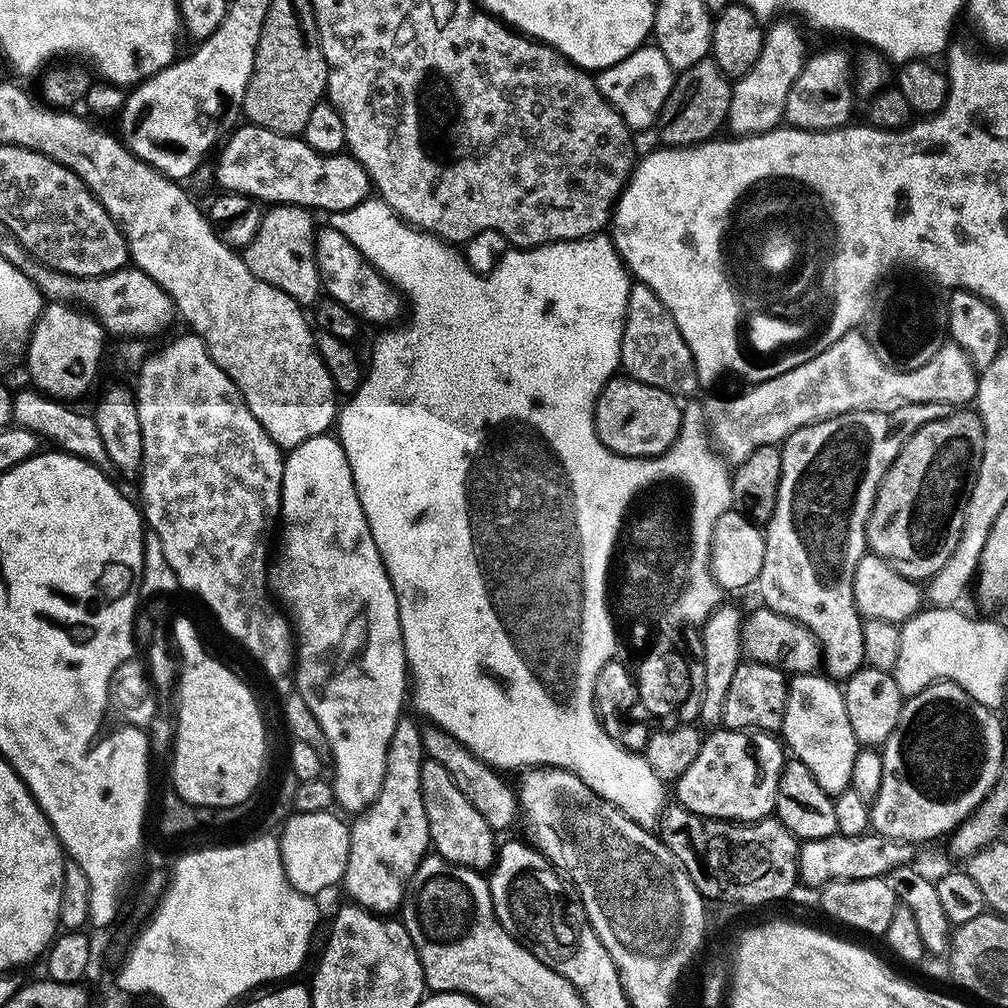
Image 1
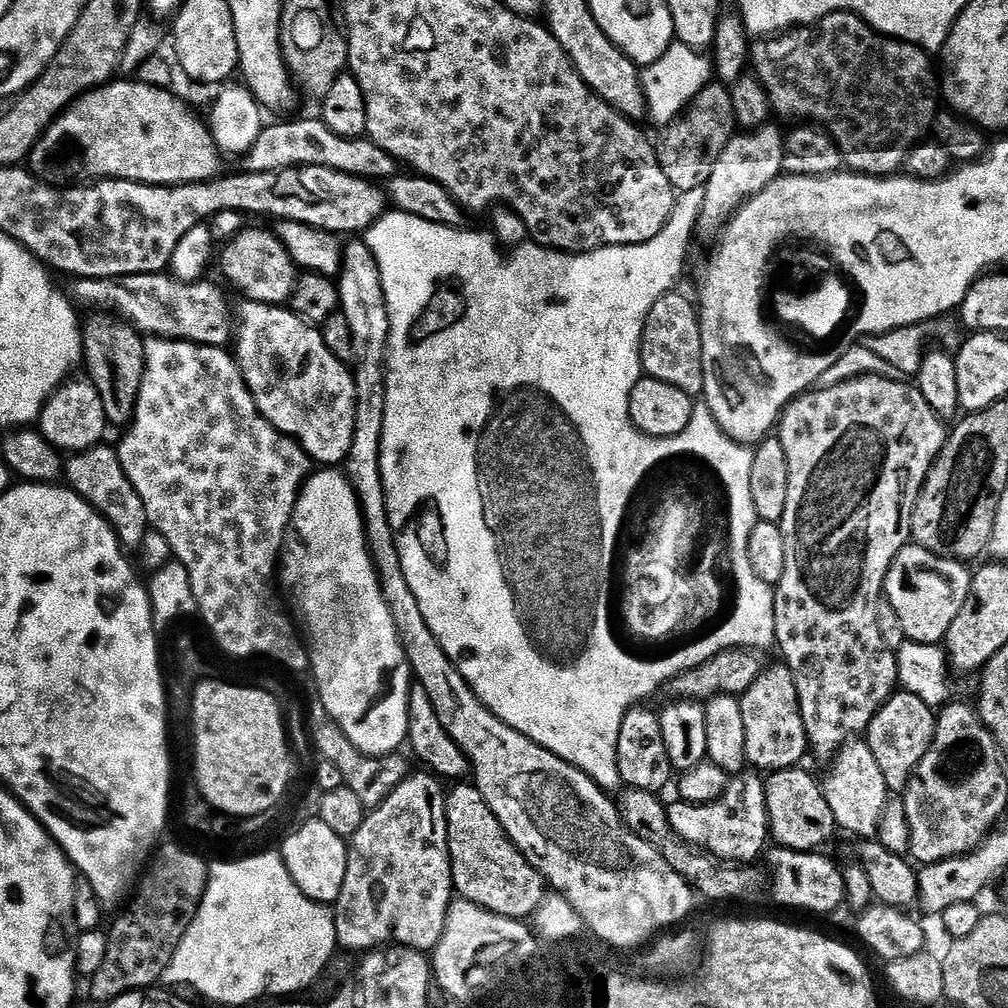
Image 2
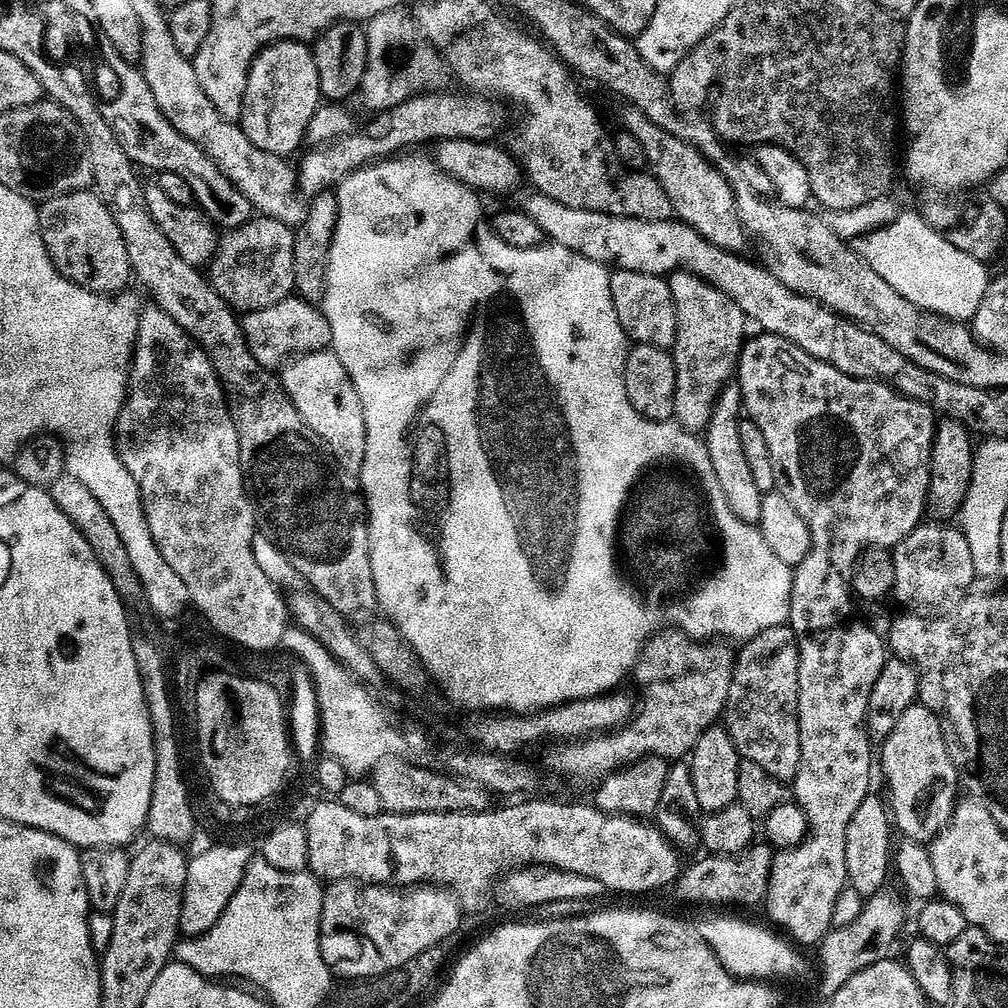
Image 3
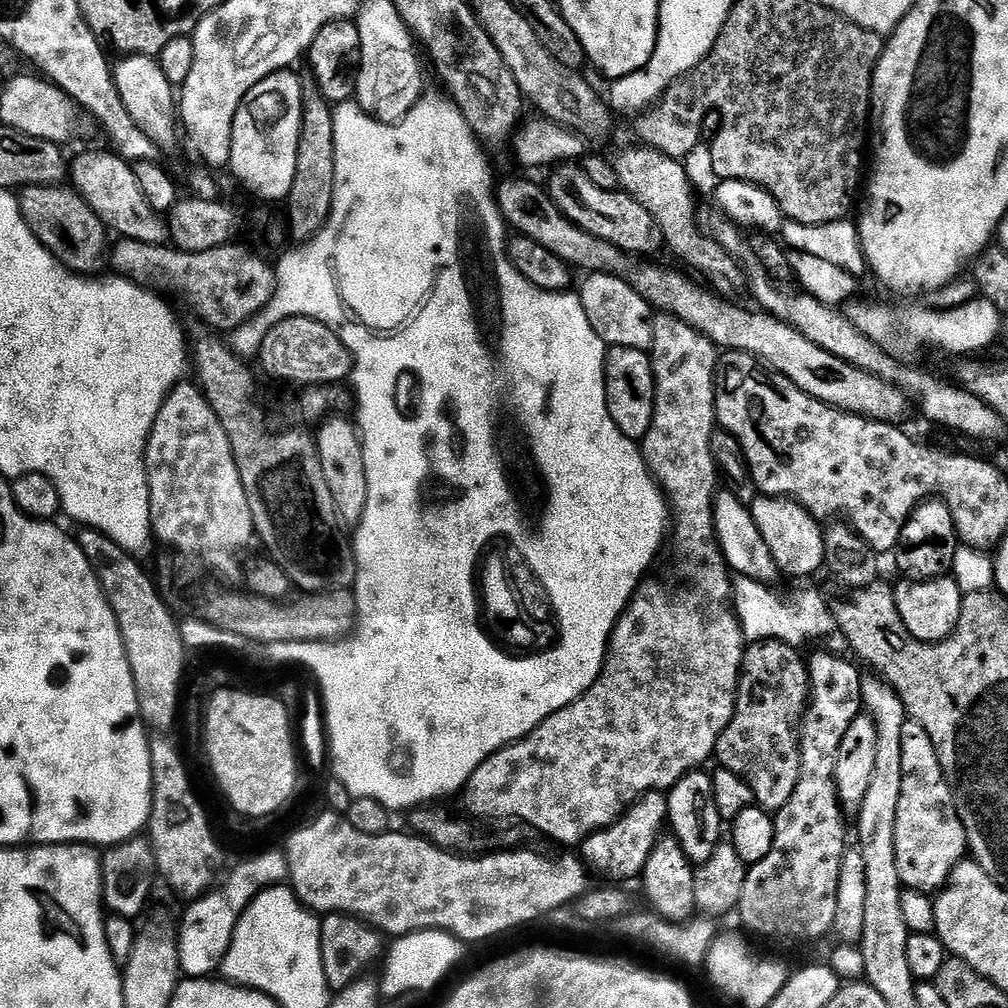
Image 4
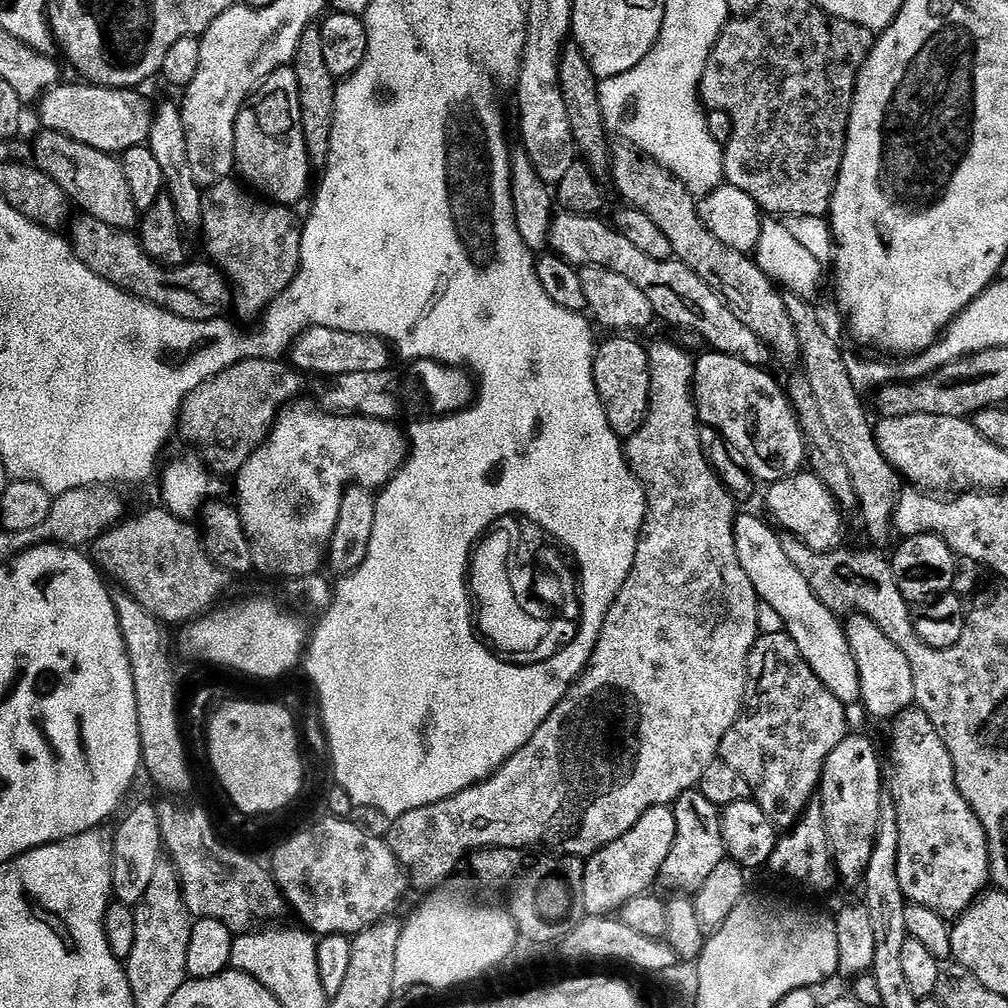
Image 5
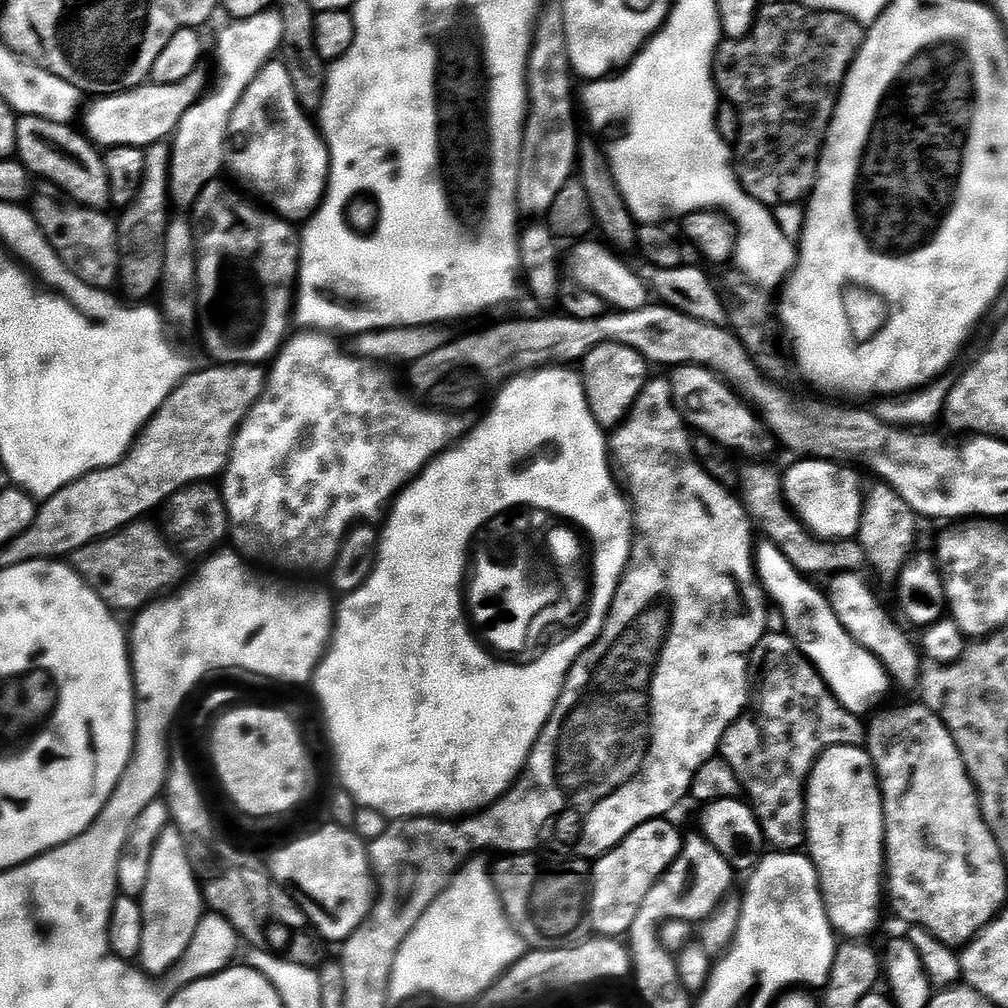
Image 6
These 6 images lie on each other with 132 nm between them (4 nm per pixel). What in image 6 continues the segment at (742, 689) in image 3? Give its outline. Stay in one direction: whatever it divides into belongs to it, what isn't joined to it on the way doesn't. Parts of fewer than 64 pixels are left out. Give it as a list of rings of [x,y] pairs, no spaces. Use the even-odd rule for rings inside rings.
[[[768,632],[758,642],[750,657],[750,703],[743,716],[739,716],[726,730],[720,743],[719,755],[738,774],[740,787],[760,820],[765,841],[776,850],[800,850],[806,844],[804,826],[804,793],[808,776],[816,759],[828,748],[839,744],[863,745],[866,724],[859,715],[841,706],[828,688],[819,670],[800,652],[800,648],[784,632]]]

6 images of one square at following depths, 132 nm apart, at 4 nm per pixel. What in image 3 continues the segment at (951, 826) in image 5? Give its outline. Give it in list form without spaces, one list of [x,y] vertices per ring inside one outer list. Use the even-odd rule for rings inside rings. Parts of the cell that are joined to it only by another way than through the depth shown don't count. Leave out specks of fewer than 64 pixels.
[[[915,706],[908,708],[900,716],[900,721],[892,728],[892,733],[884,740],[884,749],[879,749],[878,764],[884,767],[884,780],[888,783],[888,792],[892,795],[890,799],[890,816],[894,821],[895,827],[900,828],[912,838],[931,837],[934,832],[933,825],[924,824],[923,816],[928,816],[933,812],[934,815],[940,816],[944,808],[940,804],[955,805],[958,800],[956,788],[958,790],[958,777],[956,767],[952,765],[952,759],[948,753],[948,747],[944,741],[944,726],[937,715],[926,707]]]

